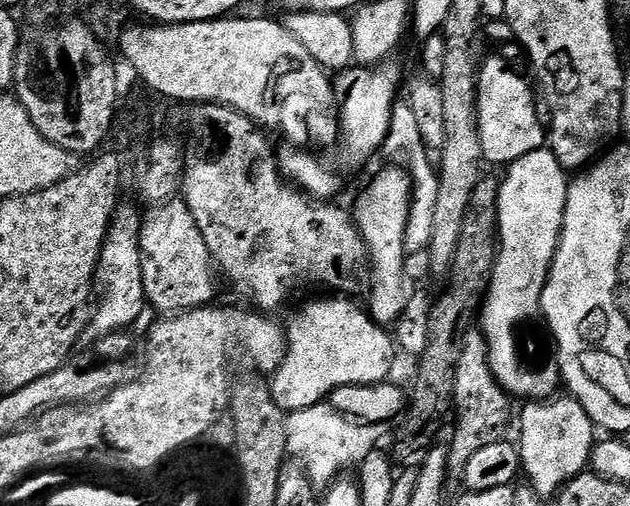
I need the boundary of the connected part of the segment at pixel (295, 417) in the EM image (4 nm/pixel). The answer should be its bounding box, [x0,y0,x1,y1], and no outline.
[284,403,376,487]

